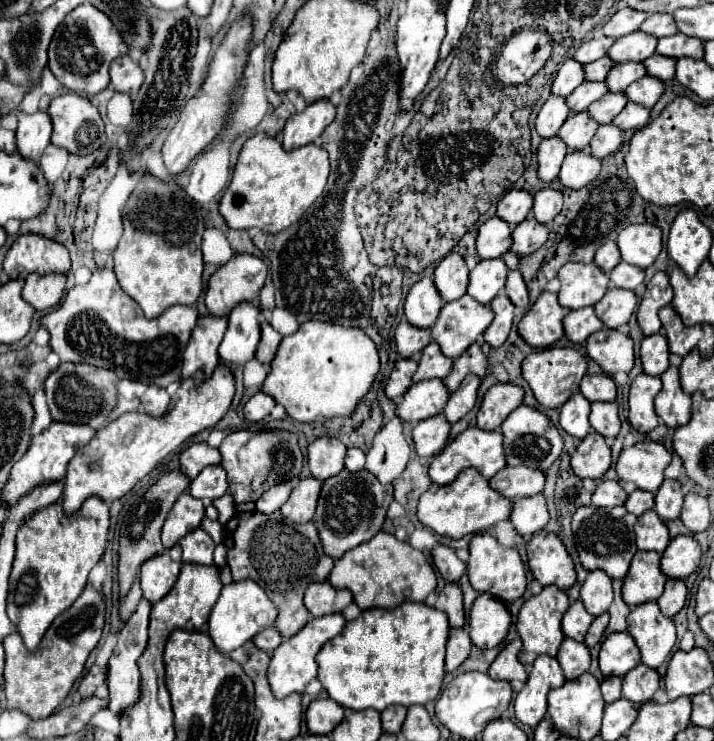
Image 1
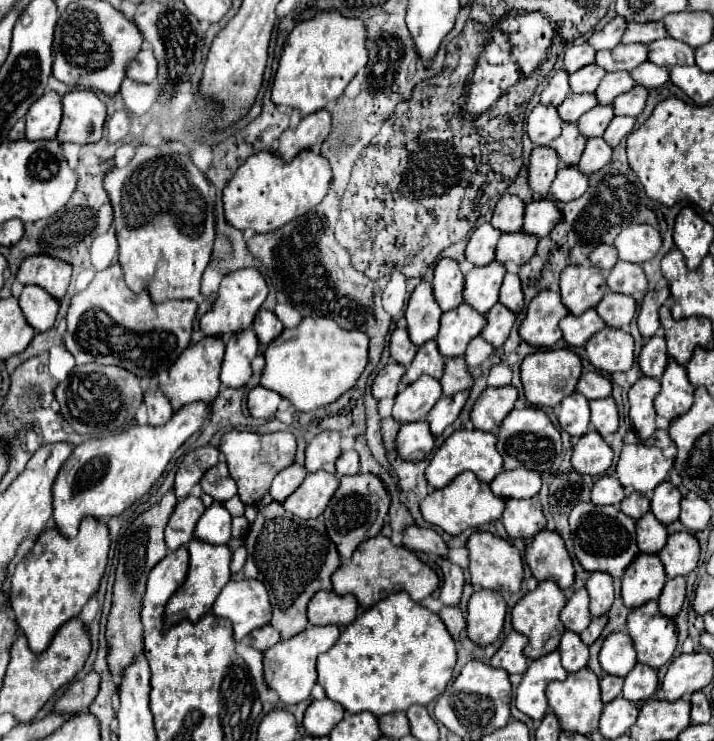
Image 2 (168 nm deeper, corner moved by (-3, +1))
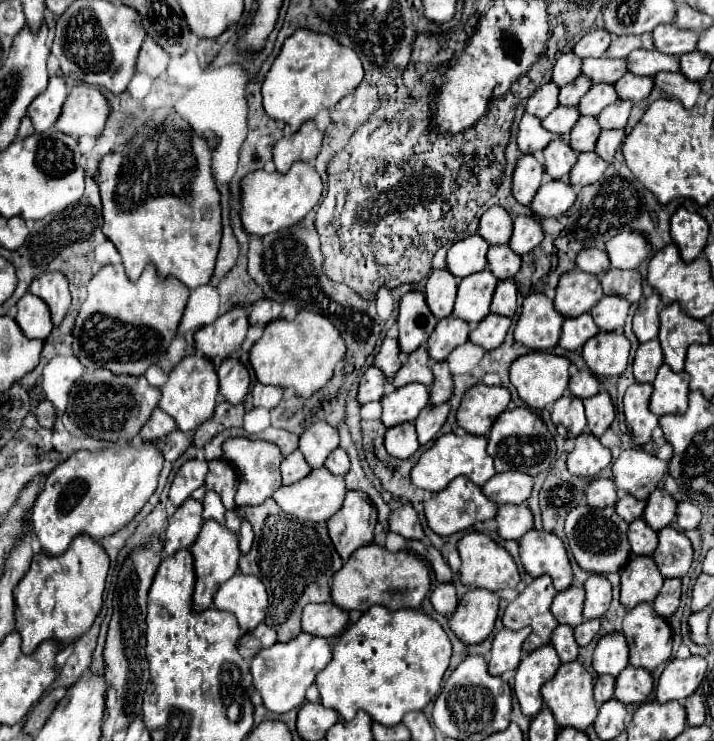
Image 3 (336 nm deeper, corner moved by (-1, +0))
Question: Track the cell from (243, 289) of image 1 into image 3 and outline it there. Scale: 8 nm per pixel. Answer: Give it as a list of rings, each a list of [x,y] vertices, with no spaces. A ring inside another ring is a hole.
[[[243,305],[219,315],[215,323],[201,327],[195,333],[195,349],[213,361],[221,361],[235,353],[249,329],[249,311]]]

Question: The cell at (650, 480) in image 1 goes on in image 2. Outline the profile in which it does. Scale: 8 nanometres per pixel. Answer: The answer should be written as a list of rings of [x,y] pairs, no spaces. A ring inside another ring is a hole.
[[[629,444],[621,450],[617,478],[621,486],[633,486],[637,492],[649,494],[667,478],[671,466],[673,460],[667,460],[657,446]]]

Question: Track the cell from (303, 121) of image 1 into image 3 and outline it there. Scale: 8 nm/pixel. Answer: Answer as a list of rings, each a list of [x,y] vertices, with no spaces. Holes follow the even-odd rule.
[[[305,121],[297,133],[291,137],[283,137],[273,147],[273,161],[279,173],[287,173],[293,161],[309,161],[315,159],[321,151],[323,133],[317,129],[315,121]]]

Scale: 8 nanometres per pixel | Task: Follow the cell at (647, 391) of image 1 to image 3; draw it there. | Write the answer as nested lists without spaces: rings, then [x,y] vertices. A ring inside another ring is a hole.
[[[633,383],[623,397],[625,421],[627,421],[627,429],[635,445],[645,445],[659,423],[657,415],[649,411],[651,393],[653,393],[653,385]]]

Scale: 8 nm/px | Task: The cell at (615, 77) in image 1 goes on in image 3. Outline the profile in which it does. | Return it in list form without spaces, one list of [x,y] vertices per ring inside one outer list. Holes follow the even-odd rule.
[[[595,83],[587,95],[579,101],[579,111],[581,115],[593,115],[597,117],[603,107],[615,103],[619,97],[615,95],[615,85],[611,83]]]

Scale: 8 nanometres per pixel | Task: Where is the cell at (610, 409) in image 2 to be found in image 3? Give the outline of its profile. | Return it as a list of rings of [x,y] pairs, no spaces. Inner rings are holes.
[[[607,391],[597,393],[595,397],[589,397],[585,403],[585,415],[587,415],[587,427],[595,437],[601,437],[615,419],[615,409],[611,403],[611,397]]]

